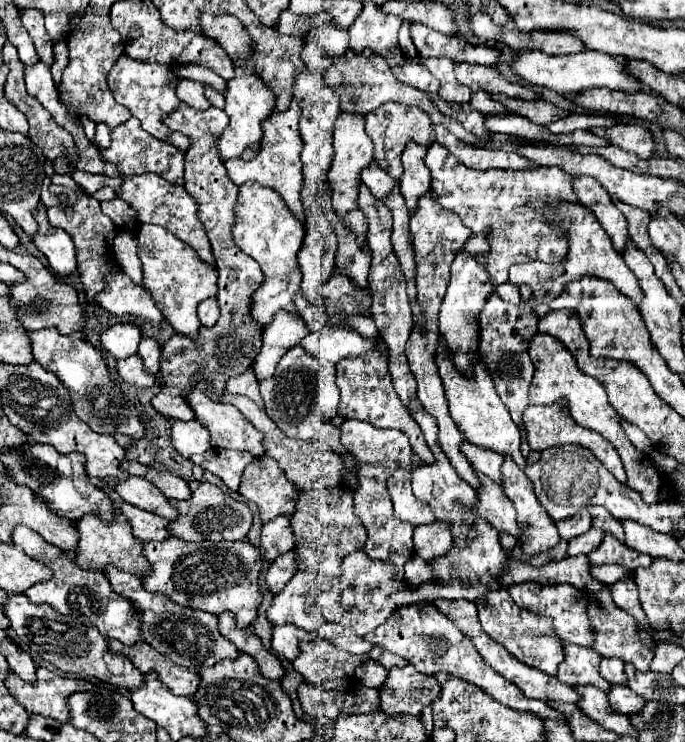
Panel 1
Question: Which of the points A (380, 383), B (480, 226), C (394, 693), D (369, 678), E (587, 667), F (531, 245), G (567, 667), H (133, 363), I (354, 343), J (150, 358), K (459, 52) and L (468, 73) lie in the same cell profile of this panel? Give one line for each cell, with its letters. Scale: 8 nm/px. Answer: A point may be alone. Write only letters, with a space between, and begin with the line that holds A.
A
B F
C
D
E G
H
I
J
K
L

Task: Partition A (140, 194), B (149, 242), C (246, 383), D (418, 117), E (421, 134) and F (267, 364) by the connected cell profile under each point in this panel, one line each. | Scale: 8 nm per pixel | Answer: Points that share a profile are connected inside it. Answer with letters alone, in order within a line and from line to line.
A
B
C
D E
F

